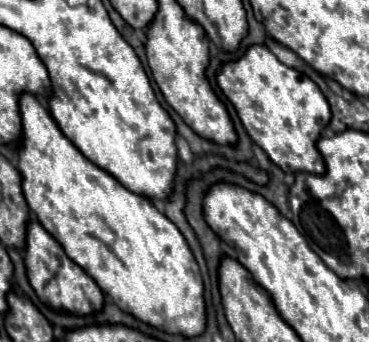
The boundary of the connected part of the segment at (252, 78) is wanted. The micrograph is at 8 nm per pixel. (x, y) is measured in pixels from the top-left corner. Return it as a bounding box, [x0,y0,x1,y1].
[217,45,331,173]

